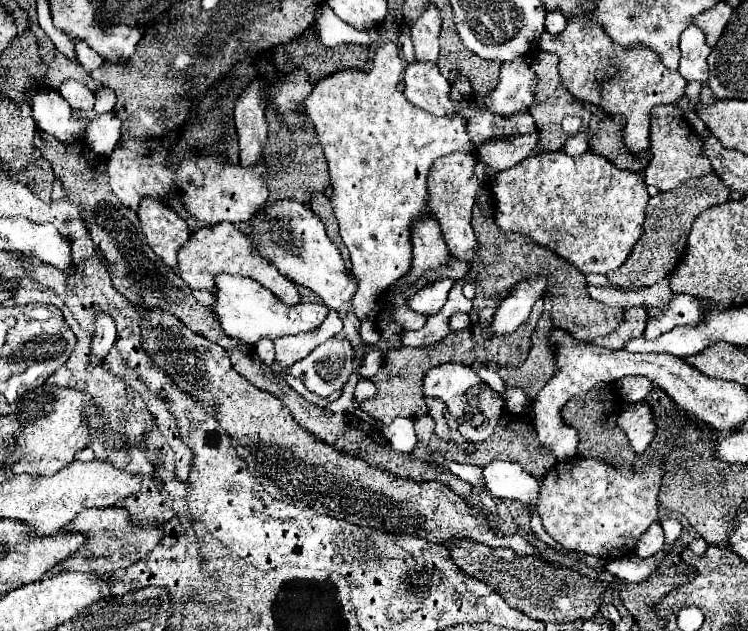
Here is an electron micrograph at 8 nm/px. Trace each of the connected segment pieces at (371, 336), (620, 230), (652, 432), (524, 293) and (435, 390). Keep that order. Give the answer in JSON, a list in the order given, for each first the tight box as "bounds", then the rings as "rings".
[{"bounds":[360,321,382,345],"rings":[[[362,321],[362,325],[360,325],[360,335],[362,335],[362,339],[364,339],[368,345],[382,343],[382,335],[378,335],[378,329],[376,329],[376,323],[374,323],[374,321]]]},{"bounds":[492,149,650,275],"rings":[[[590,149],[578,157],[570,157],[564,151],[528,157],[520,165],[498,173],[492,181],[492,193],[496,199],[494,221],[502,233],[520,233],[542,247],[550,247],[550,251],[572,263],[584,275],[614,271],[630,257],[634,243],[642,237],[646,203],[650,199],[642,173],[622,171]]]},{"bounds":[618,403,660,455],"rings":[[[630,403],[622,409],[618,417],[618,427],[628,437],[630,447],[640,455],[648,449],[648,445],[658,439],[660,429],[656,425],[652,407],[648,403]]]},{"bounds":[490,277,546,335],"rings":[[[542,277],[518,283],[496,309],[492,323],[490,323],[490,331],[494,335],[514,333],[528,319],[532,305],[542,297],[544,287],[546,287],[544,283],[546,281]]]},{"bounds":[424,363,480,417],"rings":[[[444,363],[440,367],[434,367],[424,377],[424,393],[430,397],[442,399],[450,413],[456,417],[462,417],[468,403],[466,403],[466,391],[480,383],[480,377],[466,365],[460,363]]]}]

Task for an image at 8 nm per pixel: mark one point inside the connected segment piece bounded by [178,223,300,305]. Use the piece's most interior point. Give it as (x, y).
(224, 248)

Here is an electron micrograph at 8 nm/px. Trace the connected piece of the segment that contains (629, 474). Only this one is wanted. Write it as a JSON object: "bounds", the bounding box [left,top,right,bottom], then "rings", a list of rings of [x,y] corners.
{"bounds":[536,457,666,557],"rings":[[[574,457],[568,463],[556,463],[554,469],[540,481],[540,501],[536,505],[546,533],[570,551],[582,551],[596,557],[624,557],[632,555],[640,535],[656,521],[658,515],[658,491],[666,469],[662,463],[650,463],[640,473],[634,469],[616,469],[594,459]]]}

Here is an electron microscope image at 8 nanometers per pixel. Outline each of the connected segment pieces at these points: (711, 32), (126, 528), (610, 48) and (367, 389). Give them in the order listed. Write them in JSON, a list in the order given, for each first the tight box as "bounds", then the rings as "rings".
[{"bounds":[692,1,732,47],"rings":[[[720,1],[720,3],[716,3],[714,7],[702,11],[700,15],[696,15],[692,23],[704,31],[706,43],[708,43],[710,47],[714,47],[716,41],[720,39],[724,27],[726,27],[730,15],[732,15],[732,7],[726,5],[726,1]]]},{"bounds":[62,505,162,575],"rings":[[[118,505],[102,509],[86,509],[66,529],[86,533],[88,543],[62,563],[64,571],[84,571],[84,573],[94,571],[98,575],[112,575],[144,558],[162,541],[162,531],[156,521],[142,523],[138,519],[132,519],[132,515],[128,515],[128,511],[120,509]]]},{"bounds":[540,15,688,153],"rings":[[[572,15],[568,17],[568,25],[562,31],[562,35],[550,35],[544,31],[540,35],[540,49],[558,55],[560,59],[560,79],[562,85],[574,95],[582,97],[584,101],[590,101],[594,105],[600,105],[604,111],[612,111],[614,115],[624,115],[626,125],[624,125],[624,143],[632,153],[640,153],[648,149],[648,135],[650,135],[650,111],[656,105],[670,105],[676,103],[688,85],[688,81],[678,73],[670,71],[664,67],[664,63],[658,59],[658,53],[644,49],[642,45],[638,47],[618,47],[612,43],[612,39],[590,19],[590,15]]]},{"bounds":[356,377,376,403],"rings":[[[360,377],[358,379],[358,383],[356,383],[356,401],[360,403],[362,399],[368,399],[368,397],[372,397],[376,391],[374,391],[376,387],[374,387],[374,383],[370,381],[370,379],[364,379],[364,377]]]}]

